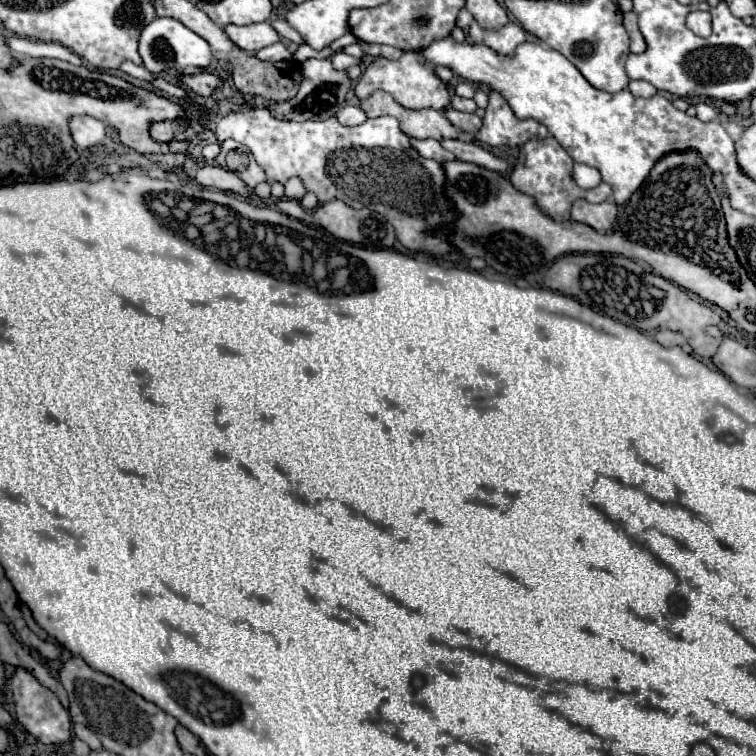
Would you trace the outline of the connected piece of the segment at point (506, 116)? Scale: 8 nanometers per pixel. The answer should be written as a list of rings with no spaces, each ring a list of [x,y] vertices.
[[[490,90],[488,98],[490,102],[476,140],[488,146],[522,146],[526,140],[548,136],[548,128],[538,120],[516,118],[510,104],[496,90]]]

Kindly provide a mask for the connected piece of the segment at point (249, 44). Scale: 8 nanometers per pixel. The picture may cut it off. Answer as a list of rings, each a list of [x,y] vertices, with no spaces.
[[[258,22],[250,26],[226,26],[226,34],[232,42],[236,42],[246,52],[258,52],[264,46],[270,46],[280,40],[278,32],[272,28],[270,22]]]

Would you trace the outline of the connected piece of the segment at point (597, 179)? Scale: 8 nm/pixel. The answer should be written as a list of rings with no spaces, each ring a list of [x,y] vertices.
[[[574,164],[574,180],[580,188],[594,188],[602,182],[602,176],[596,168],[590,168],[586,164]]]

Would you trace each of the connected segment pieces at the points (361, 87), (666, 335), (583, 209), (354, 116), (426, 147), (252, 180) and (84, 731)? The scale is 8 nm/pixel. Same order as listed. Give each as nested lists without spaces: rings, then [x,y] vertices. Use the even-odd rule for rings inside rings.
[[[404,52],[400,60],[386,60],[386,58],[376,58],[366,72],[360,76],[354,92],[360,100],[366,100],[372,92],[384,90],[388,92],[398,104],[410,110],[422,110],[422,108],[432,108],[432,110],[444,110],[450,104],[450,92],[446,84],[426,66],[422,66],[416,58],[416,52]]]
[[[658,330],[654,334],[654,340],[660,342],[662,346],[680,346],[686,352],[692,352],[692,346],[688,344],[688,340],[684,340],[684,336],[680,336],[680,332],[668,332],[668,330]]]
[[[576,200],[572,204],[572,220],[576,222],[584,222],[592,228],[596,228],[598,232],[608,232],[618,216],[618,208],[614,202],[606,200],[600,204],[590,204],[586,200]]]
[[[344,106],[338,112],[338,120],[344,126],[358,126],[358,124],[364,124],[364,120],[368,120],[368,116],[360,106]]]
[[[412,140],[412,146],[418,150],[422,158],[434,158],[438,162],[448,162],[454,160],[452,152],[444,150],[438,140]]]
[[[244,148],[244,152],[248,154],[250,164],[248,164],[248,168],[246,168],[244,172],[240,172],[240,178],[242,178],[250,188],[254,188],[258,182],[264,182],[264,180],[266,180],[266,176],[264,176],[264,170],[260,168],[260,164],[256,164],[256,160],[254,160],[252,152],[248,152],[246,148]]]
[[[74,724],[74,734],[76,734],[82,742],[86,742],[86,744],[90,746],[90,750],[102,750],[102,744],[100,744],[98,736],[96,736],[92,730],[88,730],[86,726]]]

